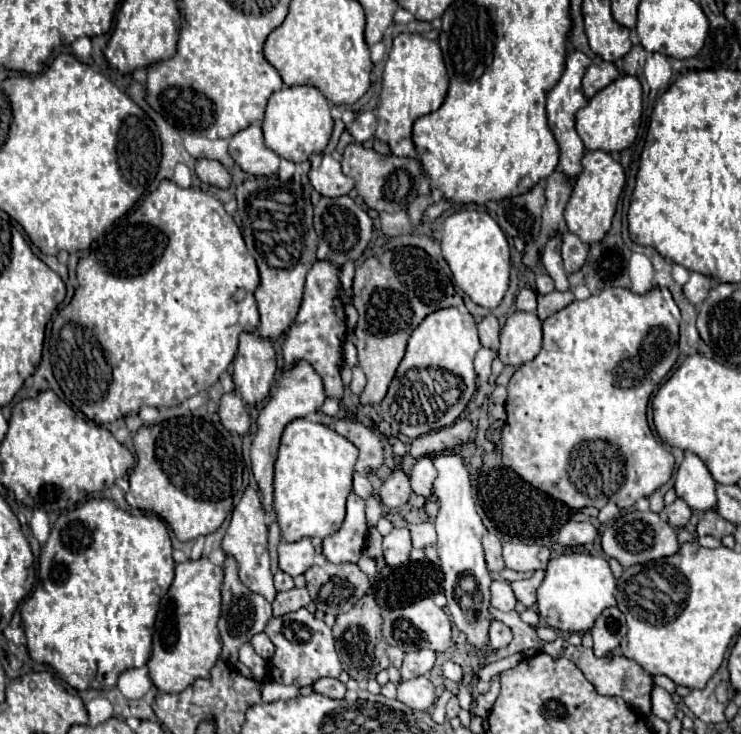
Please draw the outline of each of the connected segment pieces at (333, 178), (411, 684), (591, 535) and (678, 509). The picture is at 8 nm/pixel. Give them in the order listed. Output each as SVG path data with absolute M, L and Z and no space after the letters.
M324 155L320 167L310 169L308 177L312 187L324 197L348 195L348 191L354 187L354 181L342 173L340 163L332 155Z
M416 677L410 681L400 681L398 683L398 701L406 703L410 709L430 709L436 701L434 687L428 681L428 677Z
M568 521L558 533L558 543L564 547L586 545L586 543L592 543L596 539L596 535L598 535L598 531L590 521L584 521L584 523Z
M676 499L672 505L668 505L664 509L664 517L666 517L666 521L672 527L684 527L690 521L692 511L690 511L690 507L682 499Z

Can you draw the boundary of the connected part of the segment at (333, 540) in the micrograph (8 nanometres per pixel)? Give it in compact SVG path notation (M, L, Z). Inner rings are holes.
M356 493L348 495L346 519L344 519L342 527L334 535L326 537L322 543L322 553L326 555L328 561L356 563L360 559L364 543L366 543L366 533L368 533L364 507L366 507L364 499L360 499Z

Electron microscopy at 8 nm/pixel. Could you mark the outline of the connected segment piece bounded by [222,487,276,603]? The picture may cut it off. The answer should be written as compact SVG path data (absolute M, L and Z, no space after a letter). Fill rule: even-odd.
M248 487L244 491L242 501L234 507L230 527L222 541L222 551L226 557L236 559L238 571L240 571L240 581L250 591L262 595L268 603L272 603L276 597L276 589L274 589L274 581L272 581L270 555L268 555L268 523L266 523L266 511L262 509L262 501L260 501L256 489Z

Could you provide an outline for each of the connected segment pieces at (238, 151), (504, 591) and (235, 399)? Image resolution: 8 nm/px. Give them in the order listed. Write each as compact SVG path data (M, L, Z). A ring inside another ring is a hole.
M258 123L238 131L230 139L228 153L246 173L252 175L274 175L280 165L280 157L264 145L262 129Z
M494 579L490 591L492 591L492 607L496 607L500 611L514 611L516 597L514 597L514 591L508 581Z
M236 393L222 395L218 415L220 415L220 421L222 421L224 429L228 429L230 433L236 433L236 435L248 433L250 415L246 411L246 405L242 403L242 399Z

